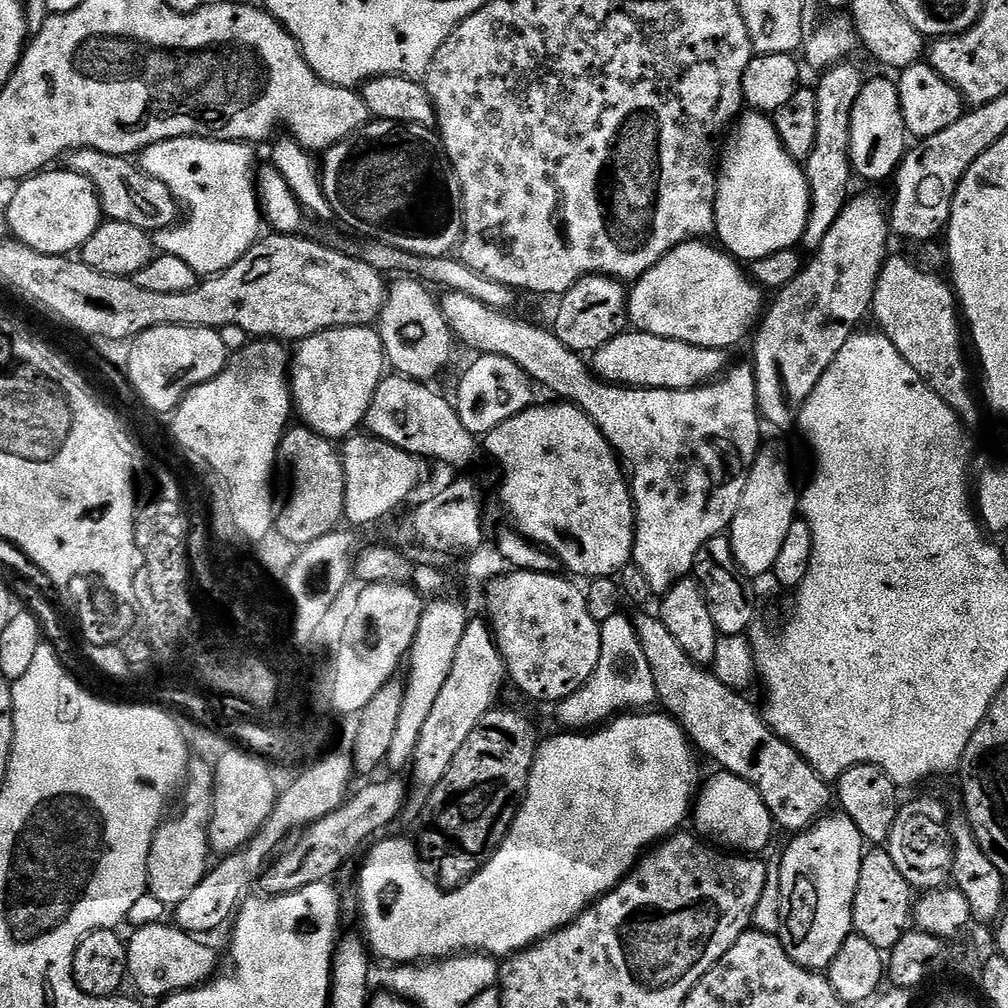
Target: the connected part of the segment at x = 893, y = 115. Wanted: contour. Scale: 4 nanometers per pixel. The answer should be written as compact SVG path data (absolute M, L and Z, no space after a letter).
M865 79L850 118L850 158L853 173L864 180L884 180L887 176L889 179L899 168L900 161L909 148L910 137L902 118L902 106L895 83L891 79Z

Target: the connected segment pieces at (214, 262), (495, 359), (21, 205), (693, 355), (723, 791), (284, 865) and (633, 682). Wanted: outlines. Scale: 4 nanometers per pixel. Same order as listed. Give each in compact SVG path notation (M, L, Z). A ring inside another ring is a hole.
M183 136L158 142L139 153L138 163L142 171L158 178L186 209L186 215L175 226L155 233L154 243L161 253L182 258L194 270L197 277L207 278L224 272L238 258L251 250L261 239L262 209L256 190L258 163L252 153L253 145L239 140L211 140L205 136Z
M480 354L475 359L465 370L464 377L456 388L454 403L462 426L466 426L466 430L470 430L473 436L483 438L499 424L514 418L533 403L534 385L510 358Z
M45 170L21 180L8 204L8 228L13 237L26 246L51 256L67 256L83 249L84 243L102 223L100 196L82 174L67 170Z
M625 330L591 353L590 367L599 379L630 388L686 390L699 388L719 377L729 367L729 353L723 348L703 348L639 330Z
M723 770L717 771L717 773L717 776L712 776L709 780L707 777L703 781L694 801L694 820L696 816L697 828L695 831L705 841L711 842L721 849L731 850L736 854L760 854L760 851L771 842L772 832L774 833L772 815L766 802L762 802L762 794L758 794L758 790L754 790L754 786L750 786L750 782L746 782L734 774Z
M392 774L389 777L389 780L380 780L377 784L366 785L357 796L356 793L349 795L341 808L326 814L326 818L309 824L303 829L291 841L292 849L290 844L283 855L273 859L265 868L262 877L263 891L270 896L280 896L283 892L293 892L307 884L317 884L323 880L331 881L332 875L354 852L360 847L363 849L377 835L375 832L379 828L394 823L396 819L399 821L404 806L408 803L410 788L400 781L399 775Z
M621 614L614 618L606 618L606 622L600 624L600 641L602 642L602 650L598 654L598 666L594 666L594 674L590 674L590 678L586 678L586 682L578 690L574 690L574 694L570 694L570 698L559 701L560 720L572 730L591 730L615 717L617 714L627 713L629 710L644 710L649 706L657 703L656 687L654 686L654 674L650 674L650 662L646 662L646 654L642 654L642 646L638 642L638 634L636 633L636 625L631 619L627 620L627 615Z

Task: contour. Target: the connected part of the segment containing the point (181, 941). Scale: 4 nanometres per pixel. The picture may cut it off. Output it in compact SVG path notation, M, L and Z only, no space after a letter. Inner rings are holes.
M165 922L154 926L142 926L135 929L127 937L128 946L128 980L144 996L163 998L173 992L185 992L188 988L199 988L201 984L212 979L216 968L216 952L208 944L203 944L203 939L197 938L193 933L184 932L182 929Z

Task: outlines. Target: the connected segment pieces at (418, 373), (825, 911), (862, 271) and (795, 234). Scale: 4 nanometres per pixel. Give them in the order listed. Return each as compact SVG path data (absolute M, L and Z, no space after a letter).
M396 278L391 281L388 290L388 300L380 311L378 333L384 347L384 359L390 365L393 373L407 376L410 380L432 382L435 376L444 372L444 367L452 360L452 344L454 337L448 327L443 310L440 309L437 297L432 297L433 289L427 283L415 278Z
M832 815L821 816L812 827L793 835L784 857L778 860L784 919L778 935L786 954L798 966L813 970L827 970L834 954L842 950L842 942L853 935L854 894L866 851L866 842L850 817Z
M853 195L848 201L848 205L842 210L842 214L838 214L838 222L834 222L834 226L830 226L830 234L826 234L826 238L822 238L822 246L815 249L812 261L801 270L797 276L793 275L783 288L775 293L776 301L767 305L766 311L763 313L762 319L755 329L752 344L752 357L750 363L756 369L756 407L760 409L761 417L765 421L768 420L776 428L788 428L797 423L798 409L810 398L810 394L814 390L814 386L818 386L818 382L822 378L822 374L834 362L834 358L838 354L838 350L842 350L842 346L846 346L848 339L861 327L860 324L869 315L872 307L872 299L874 298L874 290L878 282L878 274L882 270L885 260L890 255L888 249L888 236L890 237L890 216L886 211L886 204L879 200L876 196L856 196Z
M745 111L727 133L718 160L715 235L720 236L719 243L740 262L761 260L775 252L787 253L788 248L803 241L811 205L807 171L784 149L775 123L765 113Z

